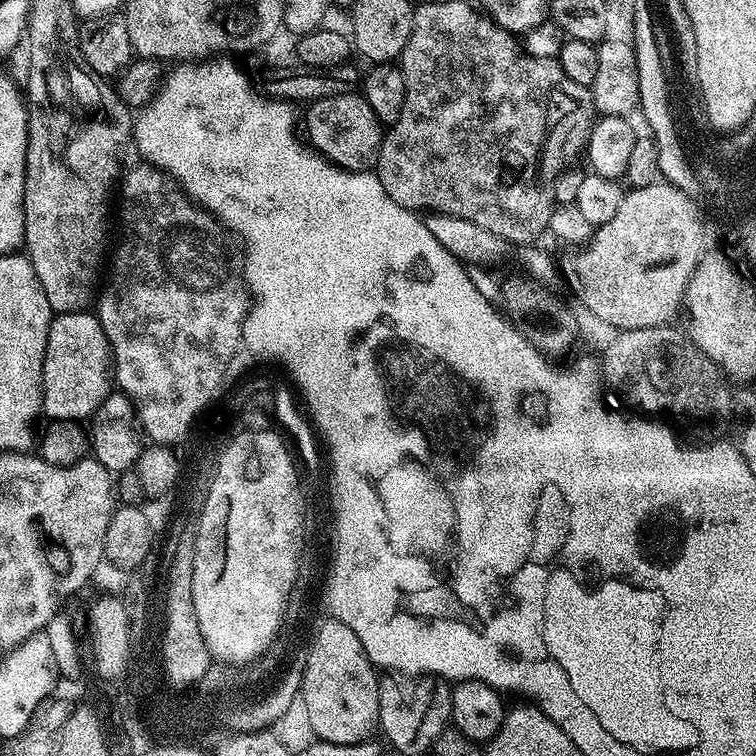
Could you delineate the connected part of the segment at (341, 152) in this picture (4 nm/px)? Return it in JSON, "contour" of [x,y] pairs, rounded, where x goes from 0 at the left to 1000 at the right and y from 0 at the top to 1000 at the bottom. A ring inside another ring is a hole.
{"contour":[[[462,119],[415,132],[406,139],[403,148],[407,149],[399,153],[399,169],[402,164],[407,173],[406,189],[429,210],[460,228],[491,228],[496,224],[511,169],[495,146],[489,146],[489,135],[484,135],[480,124]]]}

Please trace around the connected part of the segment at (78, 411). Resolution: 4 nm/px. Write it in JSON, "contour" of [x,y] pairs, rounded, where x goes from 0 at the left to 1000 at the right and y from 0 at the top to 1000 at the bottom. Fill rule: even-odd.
{"contour":[[[116,410],[70,417],[56,484],[57,549],[70,556],[115,557],[142,526],[143,503],[146,508],[146,462],[132,419]]]}

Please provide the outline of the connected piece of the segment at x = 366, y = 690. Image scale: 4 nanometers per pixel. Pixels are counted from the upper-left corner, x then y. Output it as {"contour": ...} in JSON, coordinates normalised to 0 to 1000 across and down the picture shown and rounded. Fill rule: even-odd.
{"contour":[[[429,823],[422,843],[410,854],[409,869],[405,870],[402,892],[398,897],[397,917],[405,929],[406,943],[410,944],[410,959],[418,979],[430,979],[443,984],[472,984],[488,978],[499,967],[503,956],[503,911],[504,901],[497,901],[499,885],[489,876],[474,839],[463,833],[463,828]]]}

